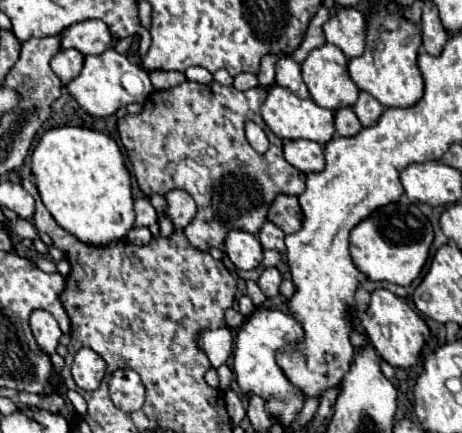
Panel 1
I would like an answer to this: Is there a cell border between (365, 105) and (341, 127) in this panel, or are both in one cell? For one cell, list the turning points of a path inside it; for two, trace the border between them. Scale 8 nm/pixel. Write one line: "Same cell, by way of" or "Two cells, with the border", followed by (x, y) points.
Two cells, with the border (353, 107), (354, 112), (356, 113), (356, 116), (358, 116), (358, 120), (360, 120), (360, 122), (363, 124), (363, 127)

